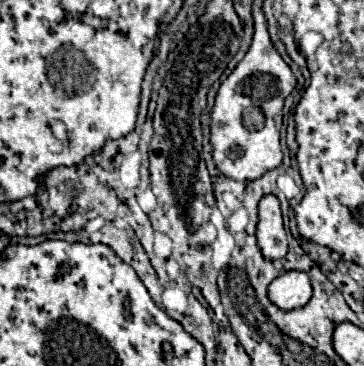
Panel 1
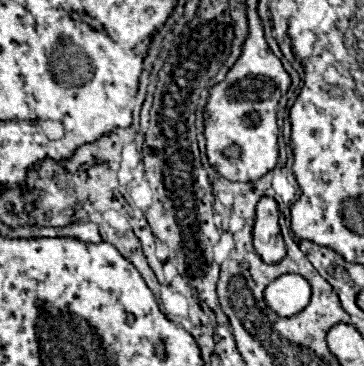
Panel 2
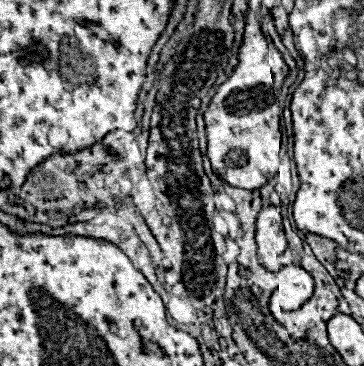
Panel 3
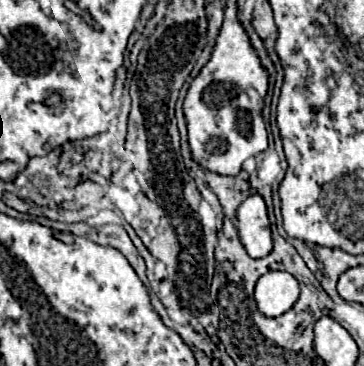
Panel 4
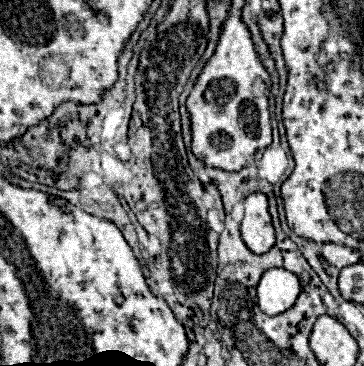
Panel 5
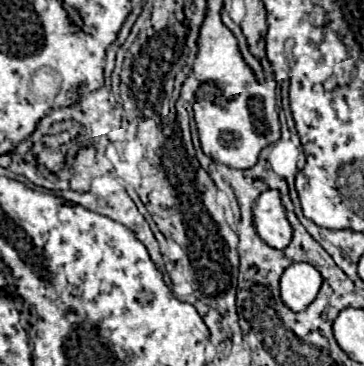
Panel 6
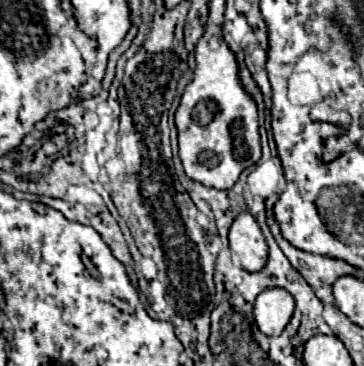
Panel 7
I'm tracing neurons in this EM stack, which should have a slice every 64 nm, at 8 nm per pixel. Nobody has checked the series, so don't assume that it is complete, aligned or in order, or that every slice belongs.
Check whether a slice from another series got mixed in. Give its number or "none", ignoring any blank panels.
none

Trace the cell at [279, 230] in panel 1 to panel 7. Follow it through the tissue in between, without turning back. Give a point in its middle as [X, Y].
[246, 242]

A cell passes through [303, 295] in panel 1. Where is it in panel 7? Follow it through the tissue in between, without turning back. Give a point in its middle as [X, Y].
[273, 310]

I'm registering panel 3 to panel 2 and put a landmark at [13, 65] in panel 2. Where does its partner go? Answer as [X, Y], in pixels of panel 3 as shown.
[20, 70]

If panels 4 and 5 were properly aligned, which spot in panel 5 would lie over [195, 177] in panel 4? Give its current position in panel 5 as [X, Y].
[202, 171]

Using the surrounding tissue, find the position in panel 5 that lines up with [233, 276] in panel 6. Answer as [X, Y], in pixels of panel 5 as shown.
[210, 279]

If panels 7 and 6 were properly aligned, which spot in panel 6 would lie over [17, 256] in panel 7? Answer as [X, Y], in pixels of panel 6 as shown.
[38, 247]

